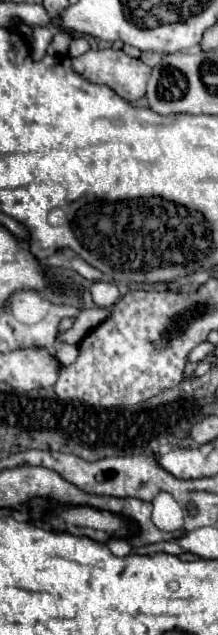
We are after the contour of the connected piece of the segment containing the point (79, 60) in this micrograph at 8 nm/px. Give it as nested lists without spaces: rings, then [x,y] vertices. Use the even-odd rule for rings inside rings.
[[[122,49],[86,51],[72,59],[76,73],[92,83],[108,85],[126,101],[138,101],[146,95],[146,83],[152,69],[140,59],[128,57]]]

